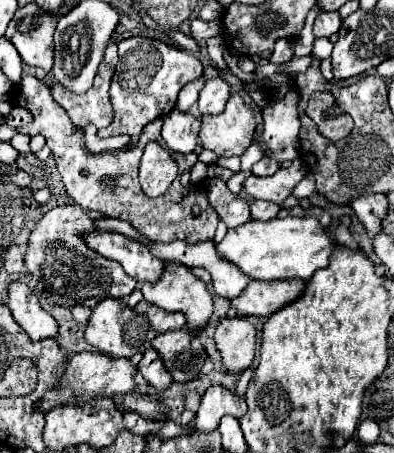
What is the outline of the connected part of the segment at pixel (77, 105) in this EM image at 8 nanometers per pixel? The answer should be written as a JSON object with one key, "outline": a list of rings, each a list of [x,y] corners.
{"outline":[[[109,40],[103,62],[97,68],[95,84],[87,94],[77,96],[65,90],[61,84],[51,86],[53,100],[67,110],[71,122],[81,132],[87,128],[87,124],[95,124],[97,128],[105,128],[111,124],[113,108],[109,102],[109,82],[115,72],[115,64],[117,64],[117,46],[113,40]]]}

